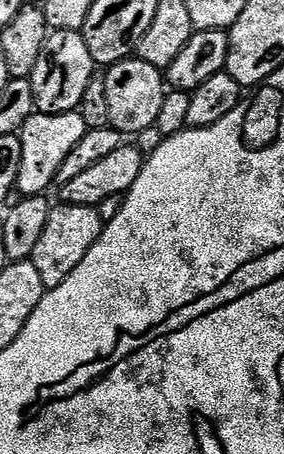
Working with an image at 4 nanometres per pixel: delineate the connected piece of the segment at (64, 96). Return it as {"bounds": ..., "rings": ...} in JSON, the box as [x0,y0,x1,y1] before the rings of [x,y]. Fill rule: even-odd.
{"bounds":[30,31,96,114],"rings":[[[51,31],[40,54],[40,62],[36,62],[36,70],[30,77],[36,94],[37,111],[60,114],[81,109],[84,94],[94,79],[96,65],[83,33]]]}

